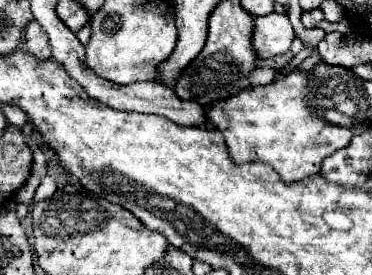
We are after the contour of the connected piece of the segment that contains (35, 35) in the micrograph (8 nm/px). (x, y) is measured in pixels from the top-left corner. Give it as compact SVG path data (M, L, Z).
M30 23L26 27L26 49L40 61L50 59L50 47L48 47L48 37L44 35L42 27L38 23Z

